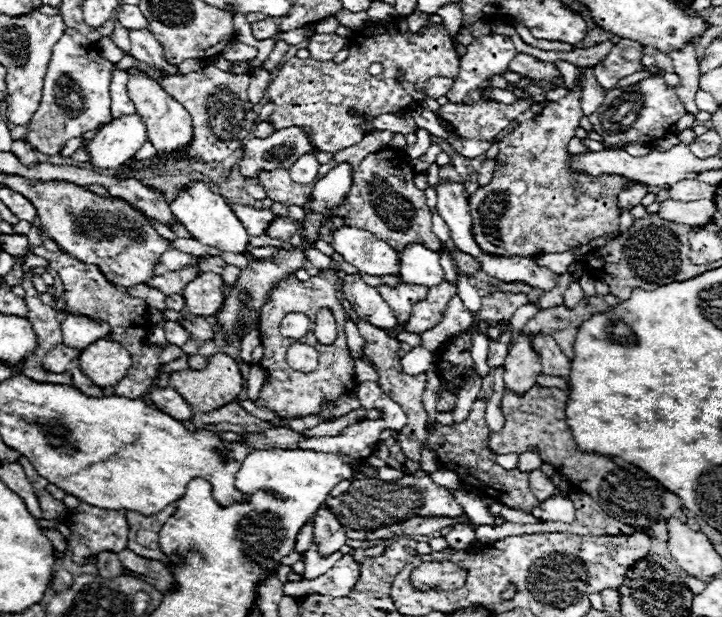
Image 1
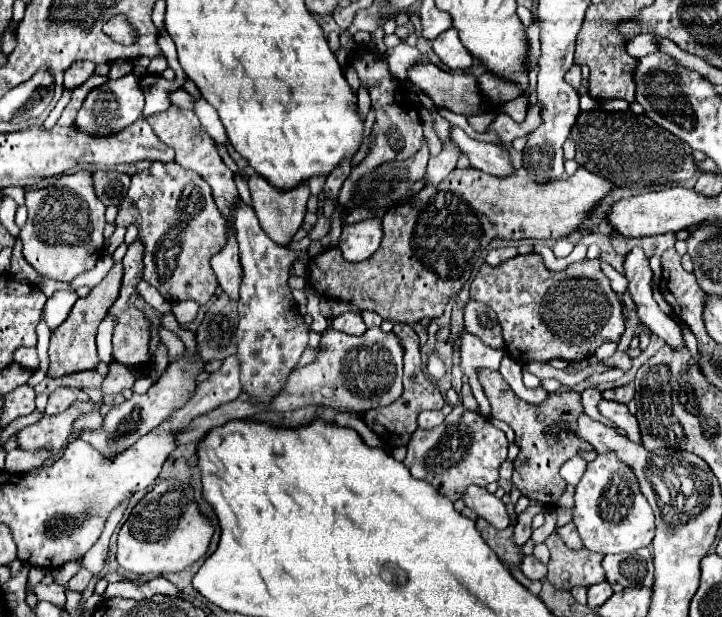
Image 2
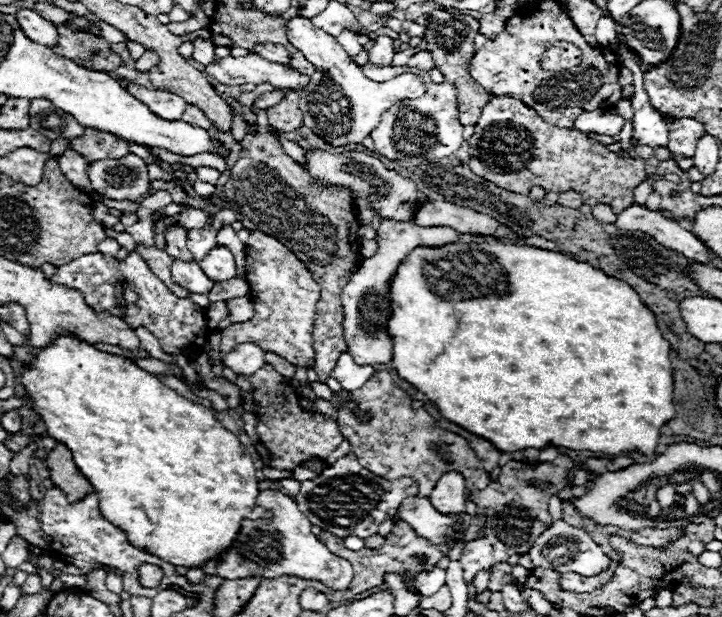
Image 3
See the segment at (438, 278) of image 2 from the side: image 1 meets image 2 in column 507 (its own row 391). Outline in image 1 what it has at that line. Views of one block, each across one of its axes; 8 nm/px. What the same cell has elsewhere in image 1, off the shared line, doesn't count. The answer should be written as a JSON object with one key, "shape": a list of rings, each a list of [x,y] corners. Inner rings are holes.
{"shape":[[[218,352],[218,354],[208,356],[208,364],[202,370],[186,368],[186,370],[172,372],[168,378],[168,386],[172,386],[178,394],[182,394],[182,398],[186,398],[186,402],[190,404],[190,408],[194,412],[212,412],[212,410],[236,400],[238,392],[242,390],[242,372],[234,358]]]}

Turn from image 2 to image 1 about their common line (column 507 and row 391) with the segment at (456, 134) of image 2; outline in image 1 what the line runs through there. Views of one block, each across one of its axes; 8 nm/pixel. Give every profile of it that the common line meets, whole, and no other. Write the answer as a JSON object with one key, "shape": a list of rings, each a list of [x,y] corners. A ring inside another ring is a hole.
{"shape":[[[150,388],[150,398],[154,402],[154,406],[166,414],[170,414],[172,418],[186,422],[192,418],[192,410],[188,406],[188,402],[174,390],[174,388]]]}

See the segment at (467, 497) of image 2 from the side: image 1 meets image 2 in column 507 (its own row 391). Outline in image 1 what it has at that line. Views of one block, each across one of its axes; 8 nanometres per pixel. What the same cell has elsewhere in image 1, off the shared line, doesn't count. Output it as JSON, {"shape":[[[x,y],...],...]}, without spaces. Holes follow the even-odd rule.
{"shape":[[[522,334],[504,362],[504,386],[514,394],[526,394],[540,376],[540,356],[530,346],[530,334]]]}

